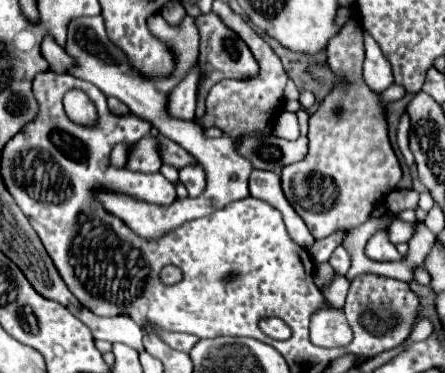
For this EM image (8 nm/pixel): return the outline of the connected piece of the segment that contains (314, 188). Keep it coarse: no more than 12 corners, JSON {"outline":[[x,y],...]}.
{"outline":[[362,26],[328,44],[340,80],[284,166],[312,236],[364,224],[402,178]]}

